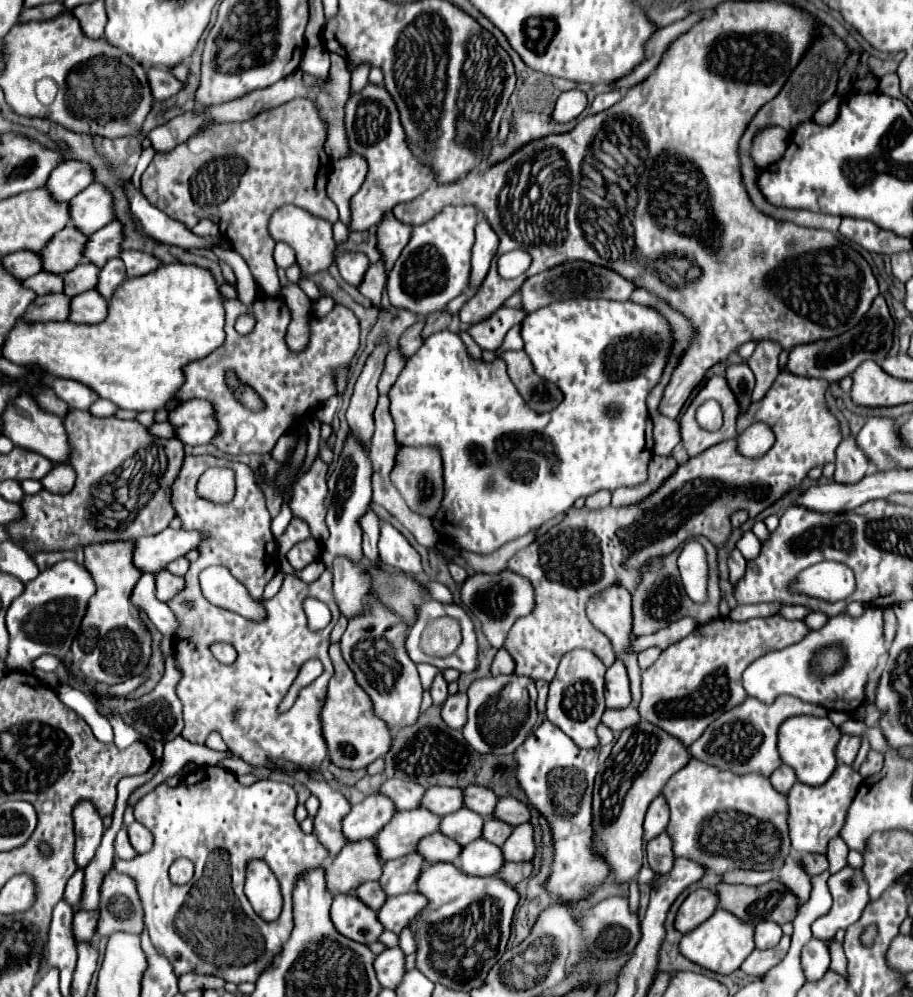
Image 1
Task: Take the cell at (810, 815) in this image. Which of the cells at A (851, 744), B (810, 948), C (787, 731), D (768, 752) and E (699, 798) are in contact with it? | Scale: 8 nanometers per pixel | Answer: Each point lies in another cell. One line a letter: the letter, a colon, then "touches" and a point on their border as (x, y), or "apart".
A: touches (845, 762)
B: apart
C: touches (821, 783)
D: apart
E: touches (787, 822)

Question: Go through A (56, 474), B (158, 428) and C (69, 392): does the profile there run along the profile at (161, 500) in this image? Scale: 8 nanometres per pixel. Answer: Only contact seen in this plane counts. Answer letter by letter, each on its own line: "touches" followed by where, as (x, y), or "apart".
A: touches (71, 489)
B: touches (159, 436)
C: touches (78, 409)

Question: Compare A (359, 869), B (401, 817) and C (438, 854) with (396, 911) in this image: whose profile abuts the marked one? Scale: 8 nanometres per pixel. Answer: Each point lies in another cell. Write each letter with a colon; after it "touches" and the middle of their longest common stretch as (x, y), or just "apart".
A: apart
B: apart
C: apart

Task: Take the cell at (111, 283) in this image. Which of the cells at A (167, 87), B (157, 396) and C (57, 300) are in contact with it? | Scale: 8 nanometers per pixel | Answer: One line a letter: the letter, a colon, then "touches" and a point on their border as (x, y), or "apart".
A: apart
B: touches (117, 288)
C: apart

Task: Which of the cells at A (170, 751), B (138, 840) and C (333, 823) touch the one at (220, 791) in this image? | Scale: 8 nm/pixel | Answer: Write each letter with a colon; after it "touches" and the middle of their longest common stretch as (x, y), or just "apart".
A: touches (147, 793)
B: touches (150, 832)
C: touches (322, 845)

